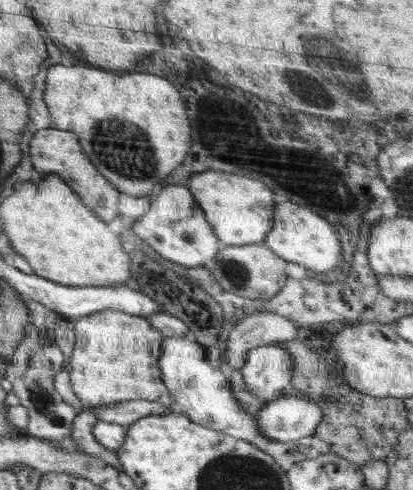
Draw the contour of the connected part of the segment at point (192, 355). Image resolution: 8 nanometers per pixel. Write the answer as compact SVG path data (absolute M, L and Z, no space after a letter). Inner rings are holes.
M165 337L158 363L162 381L171 395L175 411L187 414L193 422L201 426L249 441L255 446L275 442L258 430L258 415L248 414L238 405L238 400L232 394L230 379L227 379L220 368L209 365L205 347L195 340L189 337Z

